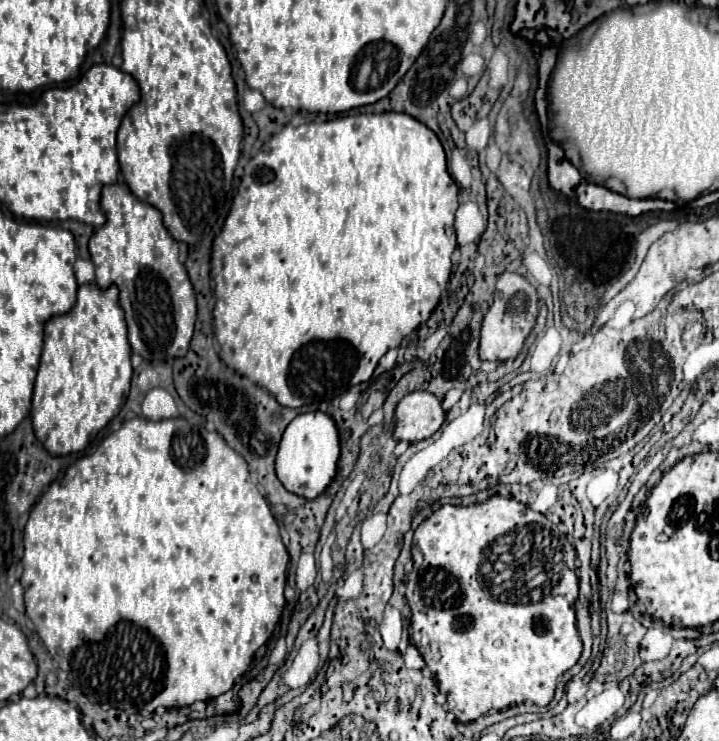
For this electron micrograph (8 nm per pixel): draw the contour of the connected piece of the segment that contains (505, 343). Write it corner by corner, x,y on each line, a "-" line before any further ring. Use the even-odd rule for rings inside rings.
503,272
497,278
495,288
495,300
491,308
487,310
481,326
481,342
479,342
479,358
481,360
513,360
519,350
523,348
523,342
527,334
531,332
535,320
537,320
537,292
535,288
521,276
513,272

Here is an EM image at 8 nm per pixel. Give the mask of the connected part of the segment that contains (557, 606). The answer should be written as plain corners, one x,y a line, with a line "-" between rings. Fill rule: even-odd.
495,494
489,500
471,506
443,504
415,528
411,544
413,570
407,574
405,594
411,608
411,640
421,652
429,670
435,674
439,692
447,696
447,708
457,716
459,722
471,722
491,708
501,710
525,700
531,700
537,706
547,706
553,700
557,678
581,656
583,644
575,620
577,574
571,560
567,560
575,558
575,548
569,542
563,542
557,532
553,536
551,530
547,530
547,534
543,538
539,536
535,546
529,550
531,558
527,564
521,564
523,560
515,560
513,556
511,564
515,562
515,568
509,570
509,564
505,562
505,570
499,570
495,568
495,562
503,562
503,558
499,554
487,556
487,550
493,548
491,544
499,536
535,522
533,516
543,514
533,512
529,506
513,498
-
555,562
563,562
561,570
541,568

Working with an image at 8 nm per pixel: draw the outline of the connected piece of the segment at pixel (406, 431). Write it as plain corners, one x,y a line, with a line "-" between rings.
427,390
405,394
395,408
395,440
419,442
433,436
445,420
441,400

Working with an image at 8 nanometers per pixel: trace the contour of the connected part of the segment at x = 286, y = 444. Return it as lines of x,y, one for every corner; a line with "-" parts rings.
307,412
299,414
283,432
281,450
285,450
287,466
299,464
297,476
297,490
305,490
307,498
319,496
335,478
337,474
337,460
339,460
339,436
331,416
323,412

